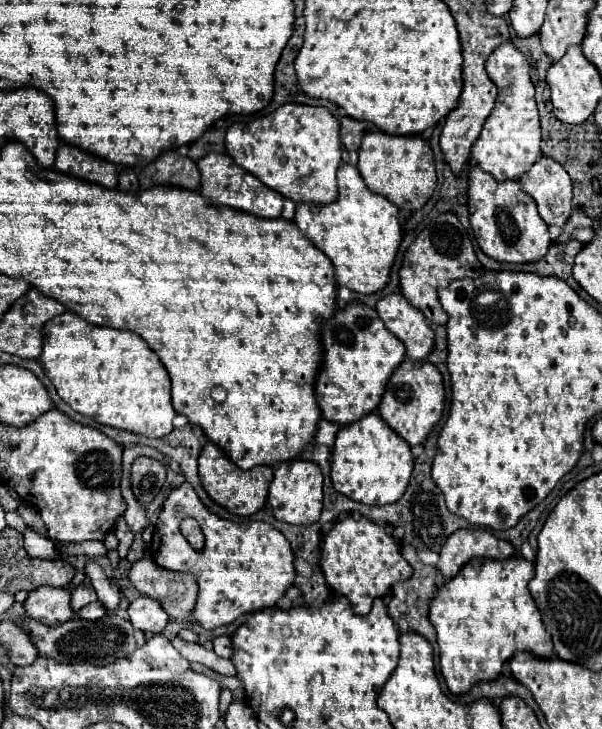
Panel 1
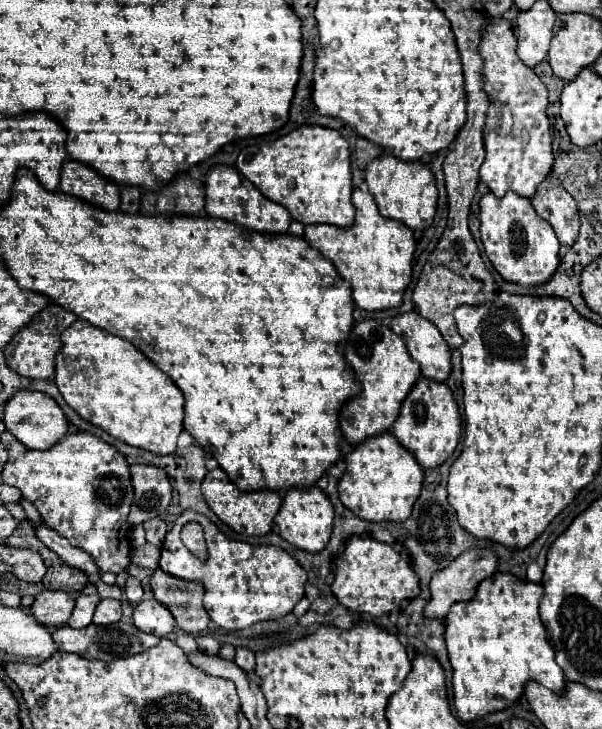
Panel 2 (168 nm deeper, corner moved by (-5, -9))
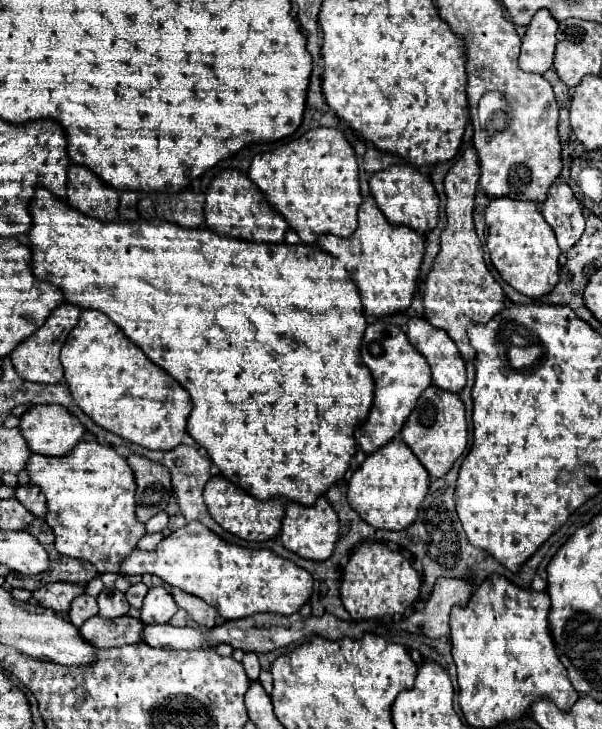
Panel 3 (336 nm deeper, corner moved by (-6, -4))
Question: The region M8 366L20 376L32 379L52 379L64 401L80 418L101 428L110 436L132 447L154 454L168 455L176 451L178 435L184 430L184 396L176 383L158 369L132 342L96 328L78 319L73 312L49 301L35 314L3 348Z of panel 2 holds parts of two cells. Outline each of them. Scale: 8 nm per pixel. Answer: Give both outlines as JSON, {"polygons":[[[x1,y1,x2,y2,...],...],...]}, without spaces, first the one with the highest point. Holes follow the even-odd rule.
{"polygons":[[[49,301,48,305,35,314,28,325,23,326,3,348,8,366,20,376,32,379,52,379,55,371,55,356,62,345,61,334,78,320,78,316,73,312,61,308,56,302]],[[79,319,61,334,62,345,55,356,52,381,64,401,80,418,101,428,110,436,132,447,154,454,168,455,176,451,178,435,184,430,184,396,176,383,158,369,132,342,120,336,96,328,88,321]]]}

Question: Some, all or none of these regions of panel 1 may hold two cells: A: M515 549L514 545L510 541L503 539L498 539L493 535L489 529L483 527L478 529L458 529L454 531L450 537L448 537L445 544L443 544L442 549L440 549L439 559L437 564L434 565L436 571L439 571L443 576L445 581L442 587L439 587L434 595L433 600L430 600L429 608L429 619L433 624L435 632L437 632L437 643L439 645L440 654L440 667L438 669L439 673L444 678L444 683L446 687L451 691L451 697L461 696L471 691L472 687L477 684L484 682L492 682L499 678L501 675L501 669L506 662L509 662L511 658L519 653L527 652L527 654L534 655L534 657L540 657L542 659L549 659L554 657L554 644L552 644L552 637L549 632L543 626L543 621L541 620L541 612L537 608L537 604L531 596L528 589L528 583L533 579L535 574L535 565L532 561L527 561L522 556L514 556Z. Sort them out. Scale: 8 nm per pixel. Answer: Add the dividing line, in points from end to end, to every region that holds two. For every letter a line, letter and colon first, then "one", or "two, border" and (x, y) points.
A: two, border (513, 556), (511, 555), (502, 560), (485, 557), (472, 558), (452, 578), (445, 582)

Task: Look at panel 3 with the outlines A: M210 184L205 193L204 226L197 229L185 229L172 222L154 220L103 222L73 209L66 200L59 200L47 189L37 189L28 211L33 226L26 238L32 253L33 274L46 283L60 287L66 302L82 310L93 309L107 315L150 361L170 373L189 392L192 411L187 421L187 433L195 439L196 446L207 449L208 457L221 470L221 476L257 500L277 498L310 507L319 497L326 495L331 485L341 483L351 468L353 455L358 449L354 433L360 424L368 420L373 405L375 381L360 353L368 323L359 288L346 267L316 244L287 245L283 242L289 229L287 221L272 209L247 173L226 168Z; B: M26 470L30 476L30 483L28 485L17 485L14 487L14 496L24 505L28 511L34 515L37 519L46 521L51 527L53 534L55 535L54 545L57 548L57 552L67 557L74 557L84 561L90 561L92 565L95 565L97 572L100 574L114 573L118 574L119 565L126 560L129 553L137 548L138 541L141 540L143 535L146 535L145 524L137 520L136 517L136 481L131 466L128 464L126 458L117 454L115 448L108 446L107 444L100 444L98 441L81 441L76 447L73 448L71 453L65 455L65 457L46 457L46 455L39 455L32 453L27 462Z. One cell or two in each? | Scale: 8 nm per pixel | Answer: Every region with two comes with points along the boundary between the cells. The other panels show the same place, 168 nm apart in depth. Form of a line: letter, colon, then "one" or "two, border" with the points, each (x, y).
A: two, border (204, 226), (222, 235), (242, 240), (260, 241), (262, 243), (282, 242)
B: two, border (30, 482), (44, 496), (44, 519)

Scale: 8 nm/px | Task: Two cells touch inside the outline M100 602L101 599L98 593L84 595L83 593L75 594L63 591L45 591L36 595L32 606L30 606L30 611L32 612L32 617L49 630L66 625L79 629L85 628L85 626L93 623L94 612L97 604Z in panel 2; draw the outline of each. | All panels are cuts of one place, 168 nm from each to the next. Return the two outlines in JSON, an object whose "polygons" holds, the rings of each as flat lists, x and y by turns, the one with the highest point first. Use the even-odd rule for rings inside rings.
{"polygons":[[[45,591,36,595,30,611,38,623,53,630,68,625,75,604,75,593]],[[98,593,91,595,76,594,76,604,74,611,72,611,72,616,69,618,68,625,79,629,93,623,94,612,100,602,101,599]]]}

